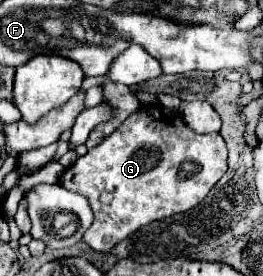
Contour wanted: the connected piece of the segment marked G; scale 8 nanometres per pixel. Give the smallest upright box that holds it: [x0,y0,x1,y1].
[60,105,228,251]

